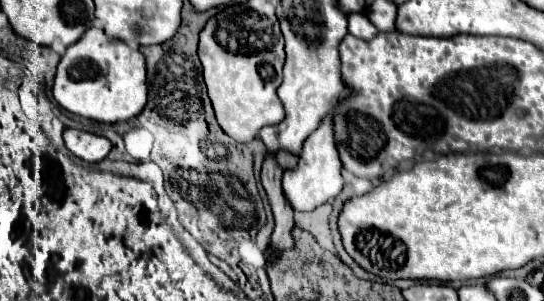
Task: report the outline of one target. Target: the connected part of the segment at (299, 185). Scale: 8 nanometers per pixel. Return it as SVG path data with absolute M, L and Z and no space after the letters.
M347 87L347 89L339 95L335 107L325 115L325 119L321 121L321 125L305 139L303 151L301 151L301 155L299 155L299 165L297 165L297 169L285 171L285 175L283 175L283 191L285 191L285 195L287 195L289 203L291 203L291 207L297 209L297 211L313 211L315 207L319 207L319 205L323 205L323 203L335 199L335 197L341 193L341 189L343 189L343 175L341 175L343 165L341 165L339 151L337 151L337 145L335 145L333 117L335 117L335 113L337 113L337 105L343 103L343 101L345 101L347 97L351 97L351 95L353 95L353 89L351 89L351 87Z

